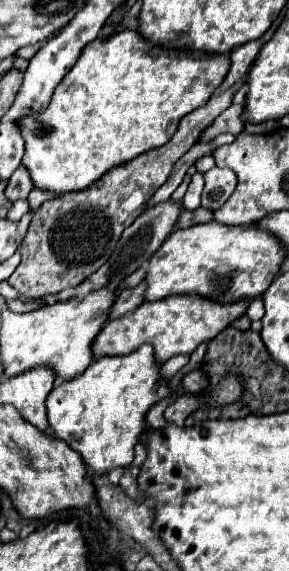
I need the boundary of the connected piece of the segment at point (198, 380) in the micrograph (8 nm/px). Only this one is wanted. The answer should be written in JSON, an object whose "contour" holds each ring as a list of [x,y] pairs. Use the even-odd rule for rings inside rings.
{"contour":[[[193,370],[189,374],[183,376],[181,380],[181,388],[183,388],[183,394],[199,394],[207,388],[207,376],[201,372],[201,370]]]}

